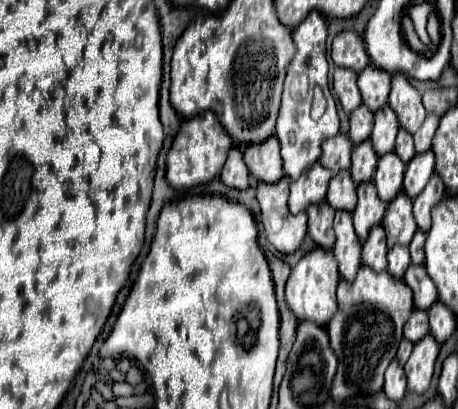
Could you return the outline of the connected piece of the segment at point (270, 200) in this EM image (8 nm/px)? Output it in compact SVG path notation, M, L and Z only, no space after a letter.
M289 178L277 184L257 186L257 200L261 206L261 220L267 240L283 254L295 252L307 232L307 214L291 216L287 210Z

